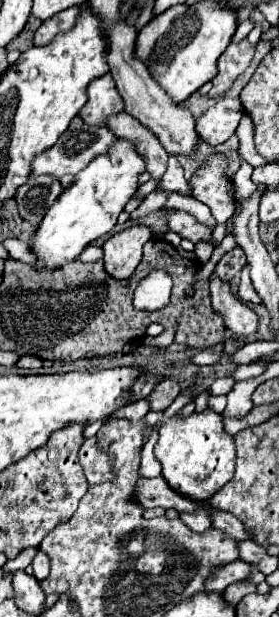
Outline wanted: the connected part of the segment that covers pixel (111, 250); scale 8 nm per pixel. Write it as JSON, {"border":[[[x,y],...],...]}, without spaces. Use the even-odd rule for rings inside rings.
{"border":[[[133,225],[109,237],[103,243],[105,271],[117,279],[127,279],[133,275],[141,261],[141,249],[151,237],[153,233],[147,225]]]}

